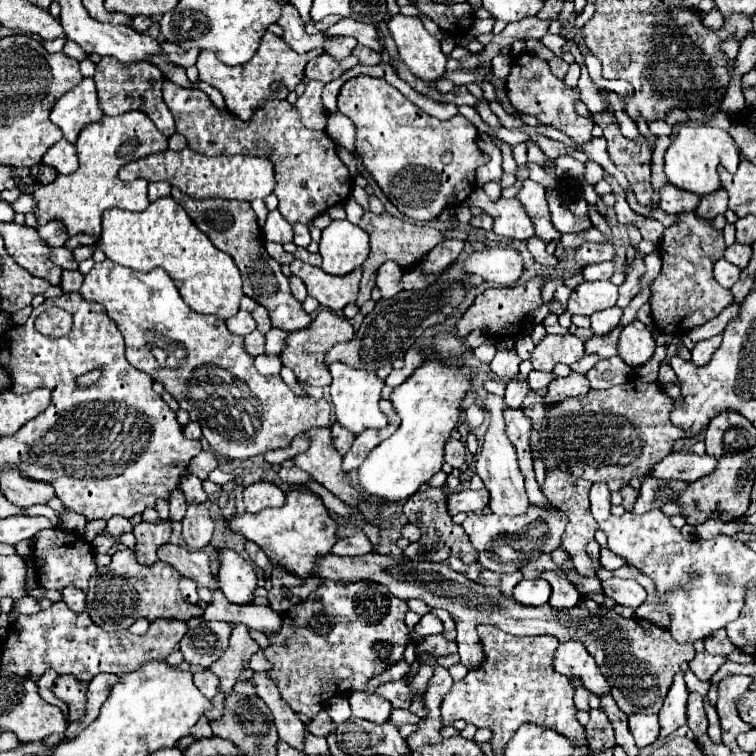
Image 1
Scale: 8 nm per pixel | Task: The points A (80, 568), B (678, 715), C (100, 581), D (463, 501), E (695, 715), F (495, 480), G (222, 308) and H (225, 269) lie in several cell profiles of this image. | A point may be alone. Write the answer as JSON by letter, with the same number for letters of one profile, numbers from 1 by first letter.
{"A":1,"B":2,"C":3,"D":4,"E":5,"F":6,"G":7,"H":7}

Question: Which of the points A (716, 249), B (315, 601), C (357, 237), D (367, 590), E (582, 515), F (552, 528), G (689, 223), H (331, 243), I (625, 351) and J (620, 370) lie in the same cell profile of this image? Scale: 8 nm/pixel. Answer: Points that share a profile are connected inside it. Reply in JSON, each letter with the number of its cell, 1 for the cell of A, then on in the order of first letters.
{"A":1,"B":2,"C":3,"D":2,"E":4,"F":5,"G":1,"H":3,"I":6,"J":7}

